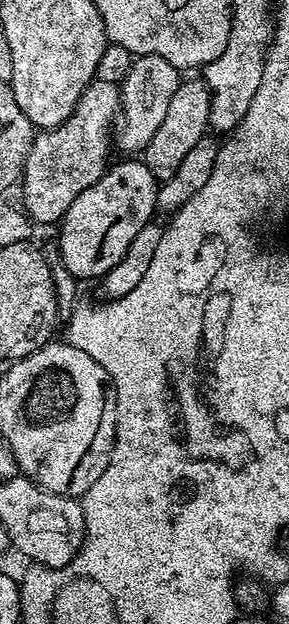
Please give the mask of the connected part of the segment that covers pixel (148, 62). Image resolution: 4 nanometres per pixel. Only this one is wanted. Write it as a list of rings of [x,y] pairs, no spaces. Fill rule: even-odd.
[[[139,56],[131,63],[130,73],[120,85],[120,122],[122,129],[118,132],[118,144],[123,153],[138,154],[152,142],[152,134],[164,122],[164,114],[168,111],[168,102],[172,102],[172,94],[176,94],[180,83],[179,69],[174,68],[159,56]]]

